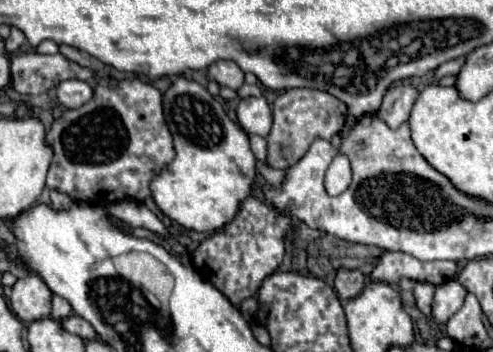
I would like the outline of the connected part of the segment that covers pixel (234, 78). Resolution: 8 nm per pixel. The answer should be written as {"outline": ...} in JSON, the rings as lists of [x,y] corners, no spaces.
{"outline":[[[219,60],[213,62],[207,68],[207,78],[215,80],[219,86],[227,86],[231,90],[237,90],[243,84],[243,72],[235,62],[229,60]]]}

